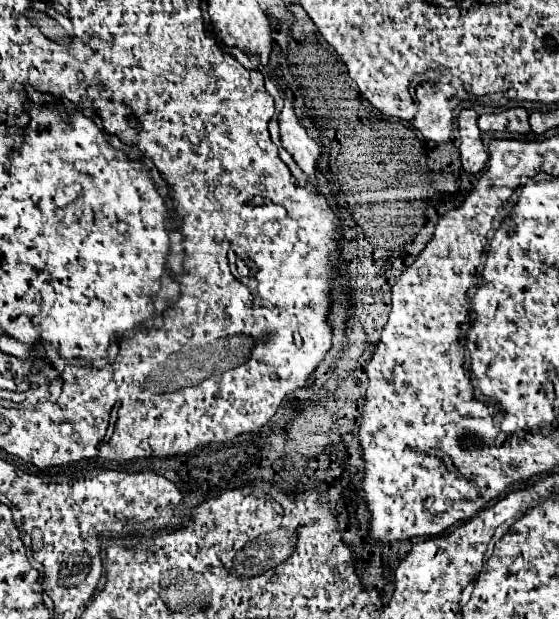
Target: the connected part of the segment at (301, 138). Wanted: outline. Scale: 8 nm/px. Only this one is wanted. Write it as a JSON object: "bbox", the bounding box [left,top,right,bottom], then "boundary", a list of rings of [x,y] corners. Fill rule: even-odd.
{"bbox":[279,98,321,178],"boundary":[[[287,98],[284,100],[283,112],[279,114],[279,132],[283,148],[293,156],[293,160],[305,172],[305,176],[309,178],[311,174],[317,174],[315,162],[321,154],[321,148],[307,136],[305,128],[299,124],[293,112],[293,102]]]}

